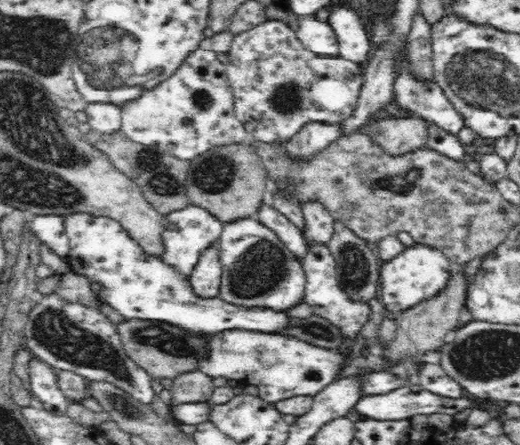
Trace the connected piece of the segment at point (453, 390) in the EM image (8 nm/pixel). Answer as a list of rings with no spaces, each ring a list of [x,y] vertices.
[[[421,363],[417,370],[417,379],[419,379],[421,390],[425,389],[435,395],[451,399],[467,396],[464,389],[445,373],[440,364]]]

